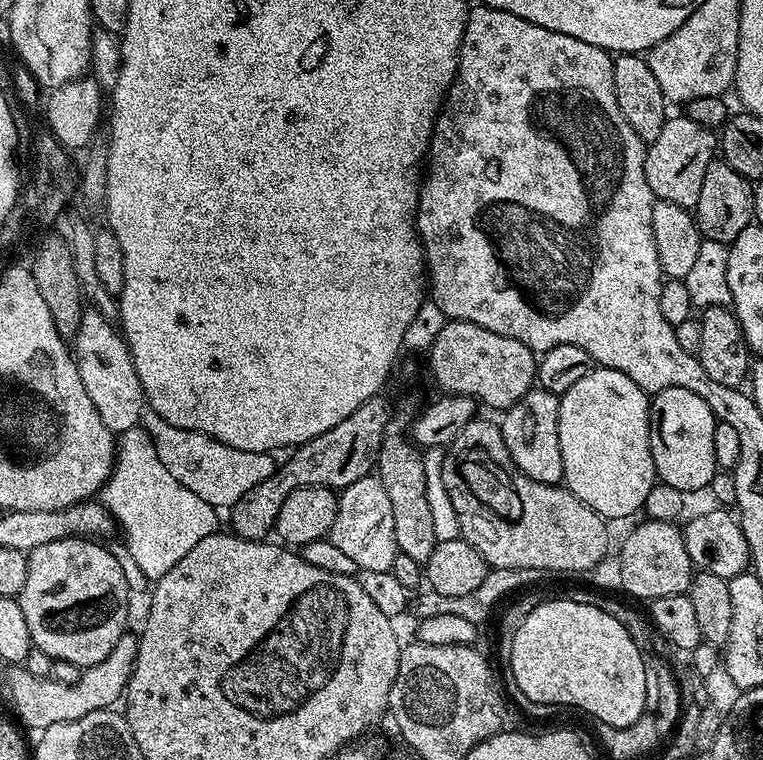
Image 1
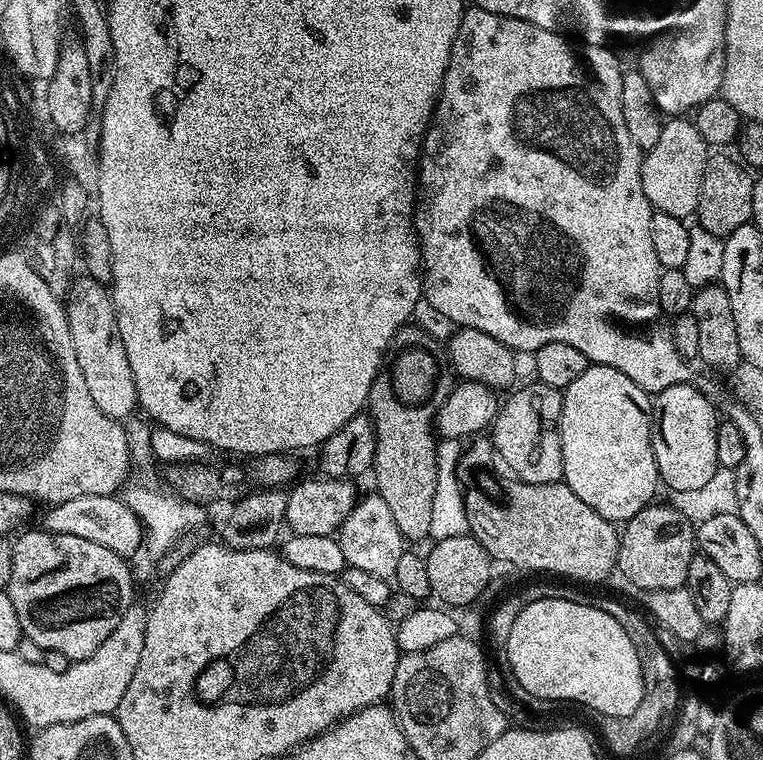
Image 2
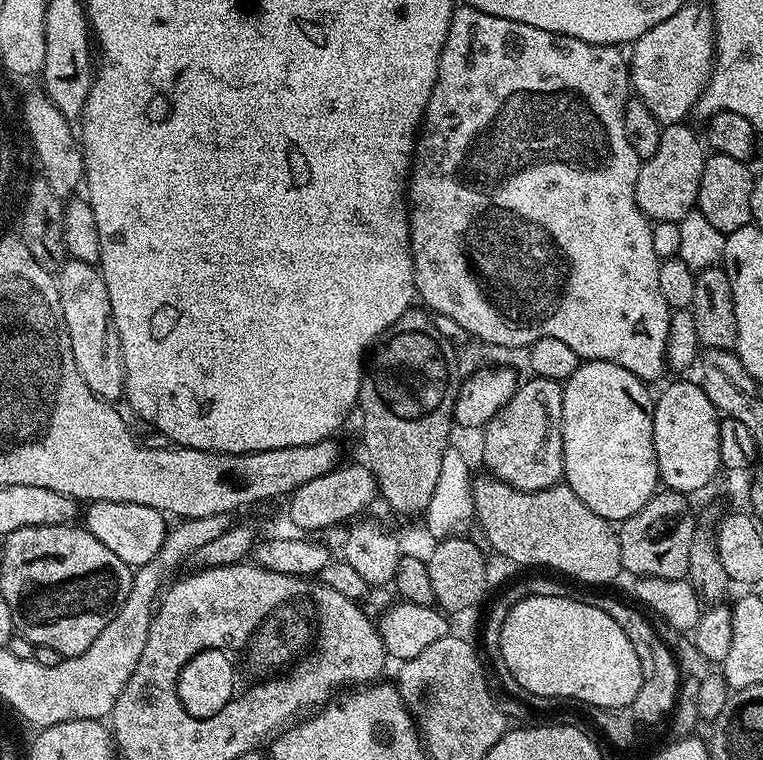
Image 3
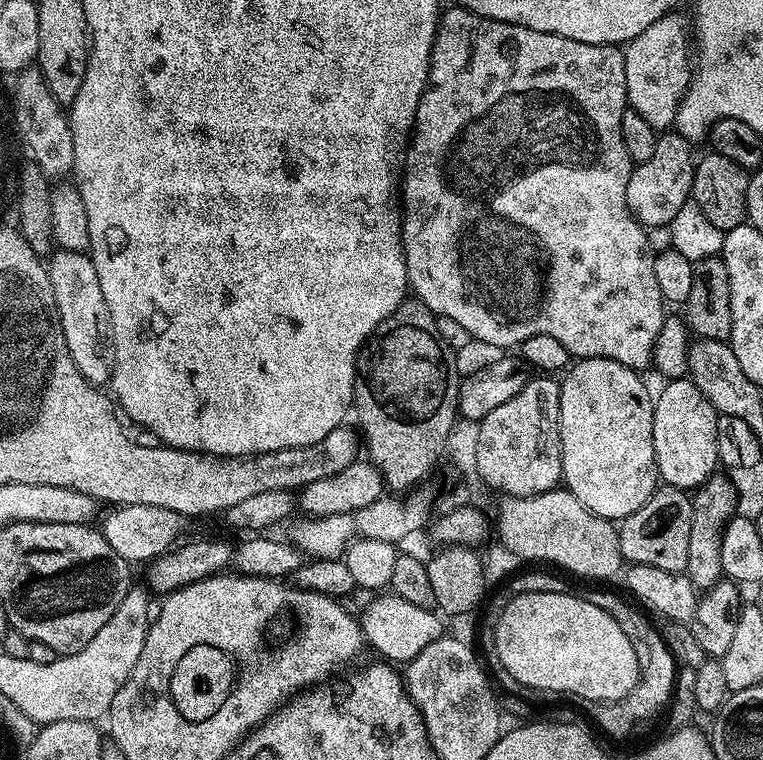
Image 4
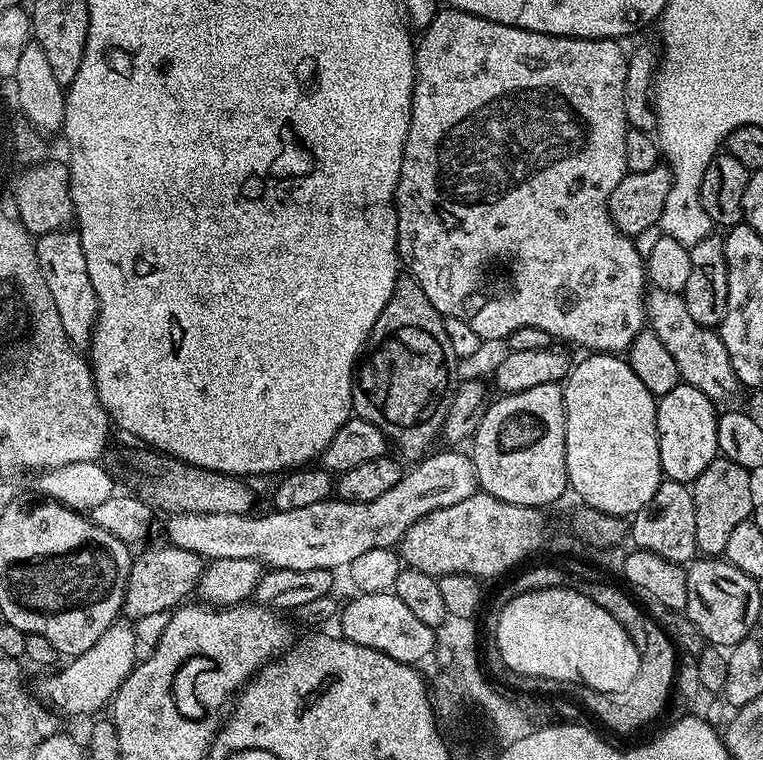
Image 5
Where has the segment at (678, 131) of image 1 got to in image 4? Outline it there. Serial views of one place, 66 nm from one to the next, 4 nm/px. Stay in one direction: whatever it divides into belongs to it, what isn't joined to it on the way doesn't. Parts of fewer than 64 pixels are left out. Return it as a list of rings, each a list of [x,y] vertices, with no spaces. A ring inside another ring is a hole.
[[[664,130],[657,135],[654,146],[654,158],[635,165],[630,174],[630,182],[626,182],[626,206],[633,219],[643,224],[645,229],[654,226],[667,226],[671,224],[674,214],[689,201],[692,192],[692,173],[694,171],[694,155],[688,150],[689,141],[685,140],[675,130]]]

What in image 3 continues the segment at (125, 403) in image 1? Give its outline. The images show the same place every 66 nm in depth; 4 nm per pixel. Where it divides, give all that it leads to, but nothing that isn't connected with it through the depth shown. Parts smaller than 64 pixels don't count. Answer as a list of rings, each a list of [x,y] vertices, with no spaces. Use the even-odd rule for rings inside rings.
[[[65,259],[59,268],[60,273],[57,271],[54,279],[58,298],[62,302],[62,318],[70,334],[70,350],[74,350],[78,374],[86,378],[86,386],[90,386],[96,396],[109,402],[119,401],[124,394],[124,363],[118,338],[110,334],[112,307],[106,282],[97,265],[81,260]]]

